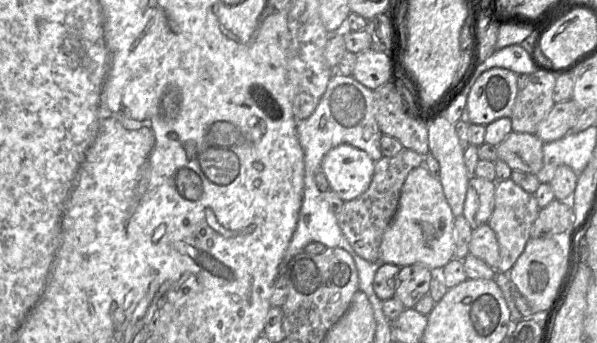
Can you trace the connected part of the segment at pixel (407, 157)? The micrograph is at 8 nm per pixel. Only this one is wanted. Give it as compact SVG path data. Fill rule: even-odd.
M403 148L392 157L382 156L375 162L374 174L368 189L350 201L344 201L336 215L338 225L354 251L369 262L379 262L379 248L383 234L398 207L401 189L409 172L425 163L425 156Z

